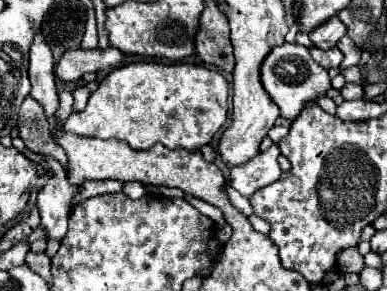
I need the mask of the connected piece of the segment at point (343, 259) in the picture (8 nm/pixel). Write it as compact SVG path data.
M348 248L338 256L338 264L342 264L342 272L360 272L364 268L364 258L358 254L358 248Z

